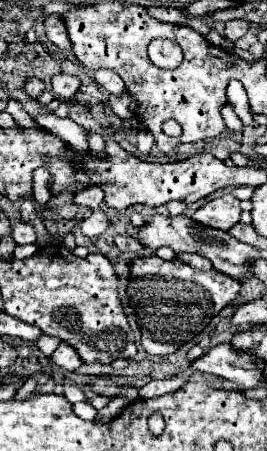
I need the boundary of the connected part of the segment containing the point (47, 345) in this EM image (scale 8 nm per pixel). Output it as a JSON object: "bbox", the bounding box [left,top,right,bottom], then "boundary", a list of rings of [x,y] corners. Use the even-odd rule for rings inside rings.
{"bbox":[34,334,60,356],"boundary":[[[40,334],[34,342],[34,346],[42,352],[42,356],[50,356],[58,348],[58,344],[60,344],[58,338],[52,338],[52,336],[46,336],[46,334]]]}

